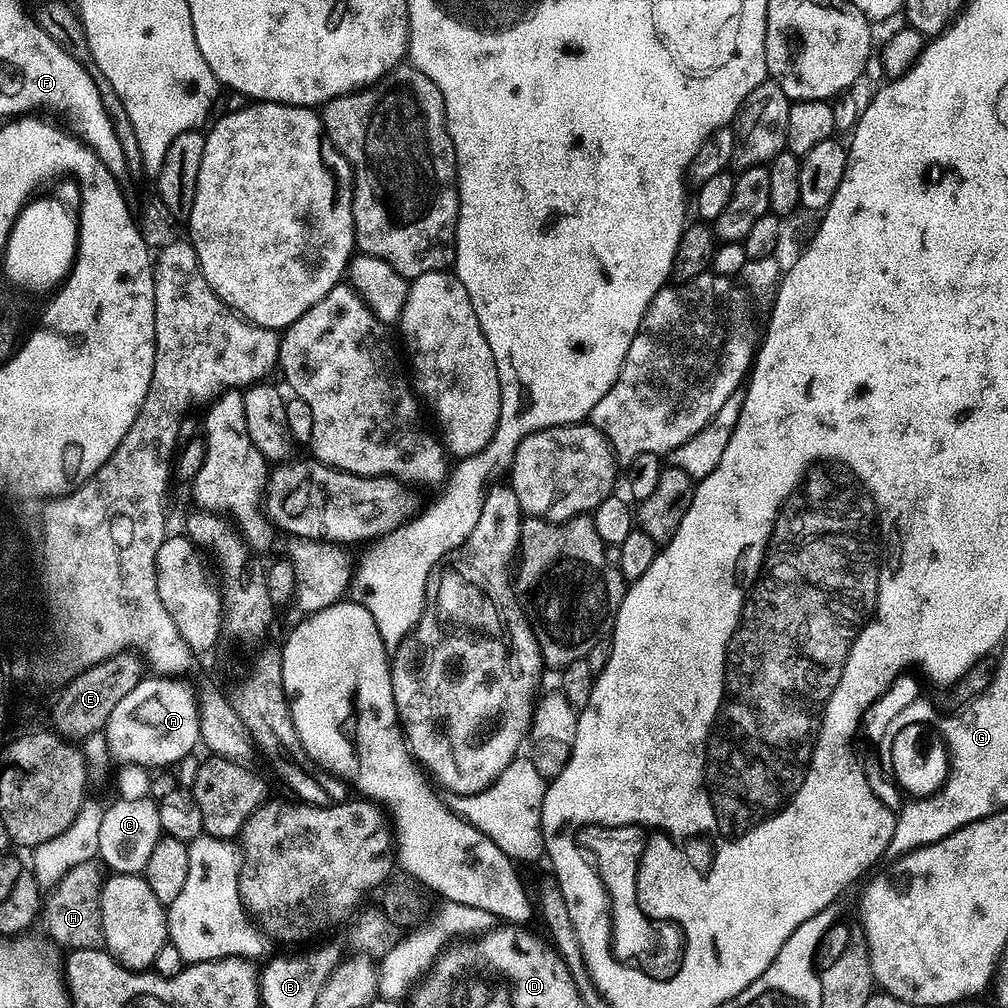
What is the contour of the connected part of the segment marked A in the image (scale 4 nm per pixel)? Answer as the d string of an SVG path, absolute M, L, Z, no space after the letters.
M149 675L115 706L103 729L113 757L116 755L124 764L140 764L147 770L164 770L167 764L186 759L196 744L198 748L201 743L198 692L182 681L170 676Z

